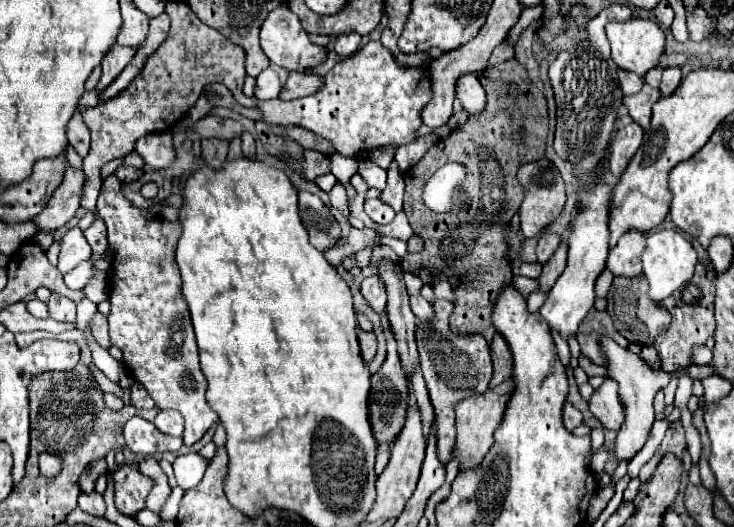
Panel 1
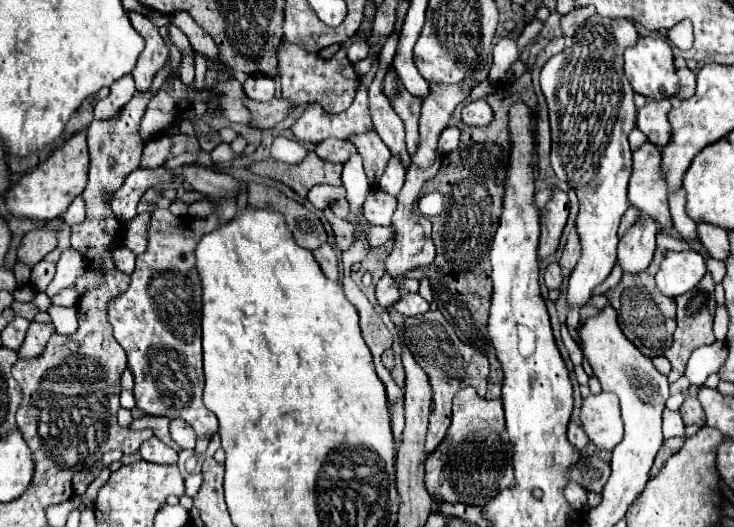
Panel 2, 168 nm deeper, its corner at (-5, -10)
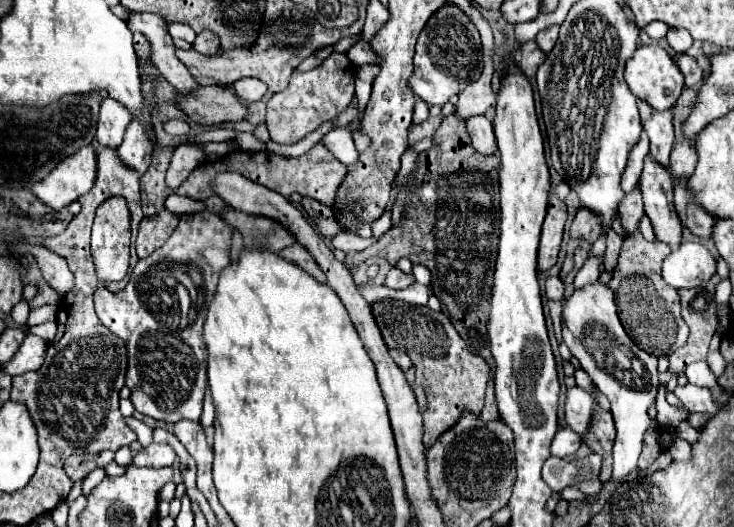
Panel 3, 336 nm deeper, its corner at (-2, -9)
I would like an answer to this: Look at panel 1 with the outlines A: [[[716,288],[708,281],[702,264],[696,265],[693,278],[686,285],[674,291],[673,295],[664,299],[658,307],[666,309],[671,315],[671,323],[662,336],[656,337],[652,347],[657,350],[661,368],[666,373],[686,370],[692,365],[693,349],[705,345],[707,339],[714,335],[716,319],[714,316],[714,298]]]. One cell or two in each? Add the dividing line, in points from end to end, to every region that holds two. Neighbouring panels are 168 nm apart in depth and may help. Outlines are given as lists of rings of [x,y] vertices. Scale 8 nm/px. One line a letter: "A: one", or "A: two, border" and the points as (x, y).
A: one

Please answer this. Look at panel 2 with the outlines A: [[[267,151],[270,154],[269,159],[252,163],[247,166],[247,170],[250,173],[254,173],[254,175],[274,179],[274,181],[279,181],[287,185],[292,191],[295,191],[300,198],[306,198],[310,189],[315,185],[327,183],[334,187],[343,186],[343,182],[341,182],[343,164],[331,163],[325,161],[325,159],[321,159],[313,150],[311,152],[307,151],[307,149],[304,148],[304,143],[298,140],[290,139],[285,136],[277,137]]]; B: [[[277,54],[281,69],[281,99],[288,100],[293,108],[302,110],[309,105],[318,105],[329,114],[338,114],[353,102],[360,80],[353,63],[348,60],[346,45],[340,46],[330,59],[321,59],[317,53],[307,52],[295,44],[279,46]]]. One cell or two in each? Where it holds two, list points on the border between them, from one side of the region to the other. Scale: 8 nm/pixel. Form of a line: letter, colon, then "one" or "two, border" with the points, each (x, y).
A: two, border (309, 152), (297, 163), (270, 158)
B: one

